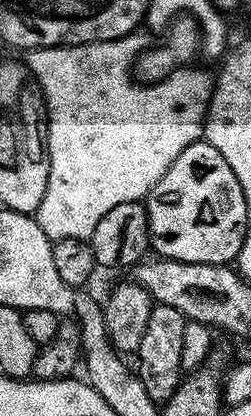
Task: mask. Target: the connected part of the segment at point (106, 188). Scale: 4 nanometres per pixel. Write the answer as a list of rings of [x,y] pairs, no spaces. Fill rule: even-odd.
[[[130,33],[122,36],[119,39],[104,39],[101,42],[91,42],[91,43],[83,43],[79,44],[76,47],[35,47],[32,48],[28,52],[29,55],[27,57],[24,56],[23,62],[26,67],[28,67],[29,71],[33,74],[33,78],[36,79],[37,84],[41,87],[41,94],[45,97],[45,109],[47,112],[47,171],[48,174],[53,174],[53,176],[46,178],[43,183],[43,190],[40,192],[39,200],[40,203],[35,212],[35,218],[37,223],[43,229],[43,233],[47,233],[47,237],[54,241],[58,239],[83,239],[89,241],[92,237],[92,233],[95,231],[95,225],[98,225],[100,218],[103,217],[105,213],[114,209],[117,205],[123,204],[123,202],[138,202],[144,200],[145,196],[149,194],[150,189],[158,183],[159,180],[163,177],[163,173],[165,170],[171,166],[171,164],[175,161],[175,157],[179,157],[179,153],[183,153],[183,149],[187,149],[187,145],[191,145],[196,139],[202,138],[204,129],[205,129],[205,112],[209,110],[209,98],[213,95],[213,89],[215,86],[215,79],[212,74],[208,75],[205,71],[187,71],[189,69],[177,69],[173,72],[172,75],[169,76],[168,79],[162,79],[160,83],[150,83],[148,85],[138,81],[131,72],[135,67],[135,60],[138,55],[142,54],[146,50],[147,43],[144,43],[143,40],[137,36],[137,33]],[[77,175],[89,175],[89,199],[69,199],[73,195],[73,191],[81,191],[85,187],[85,183],[81,179],[77,179]],[[57,191],[57,195],[61,199],[53,199],[53,194]]]

